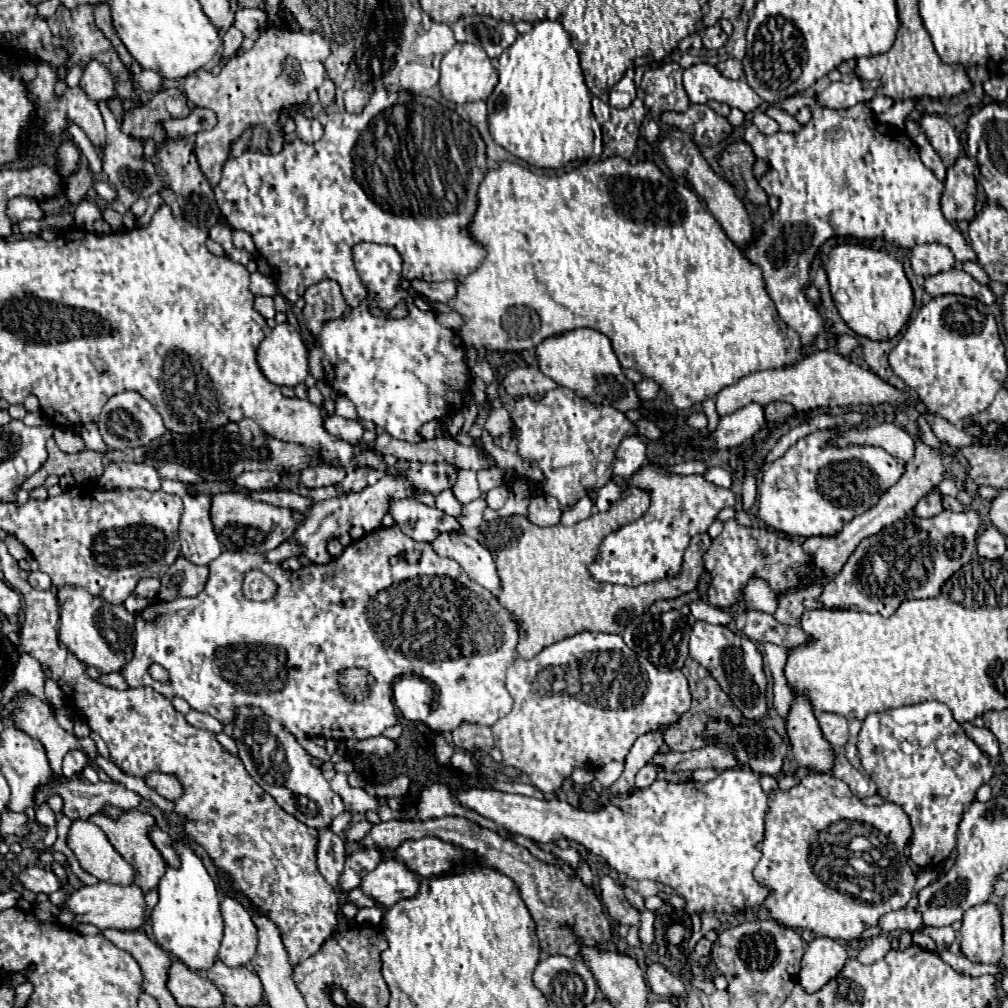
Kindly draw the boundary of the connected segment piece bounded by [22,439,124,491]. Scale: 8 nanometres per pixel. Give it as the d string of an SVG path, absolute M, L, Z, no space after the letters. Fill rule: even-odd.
M50 439L46 447L48 447L48 461L40 471L36 471L28 481L24 481L22 487L26 491L40 487L46 475L66 475L66 473L72 473L72 477L78 483L90 485L100 479L100 473L104 473L104 469L112 461L124 461L124 451L116 451L116 449L108 449L104 453L92 449L84 449L80 453L64 453L56 447L54 439Z

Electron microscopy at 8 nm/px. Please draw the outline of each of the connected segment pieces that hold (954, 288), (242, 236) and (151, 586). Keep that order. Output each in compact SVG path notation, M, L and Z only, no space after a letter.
M950 269L946 273L938 273L938 275L928 277L926 283L924 283L924 289L932 297L954 293L954 295L974 297L974 299L978 299L978 301L982 301L986 305L996 303L996 295L992 293L992 289L988 285L978 283L972 275L964 273L962 269Z
M234 231L234 247L238 247L238 249L246 249L252 257L256 255L254 241L252 241L252 237L250 237L248 233L244 233L244 231Z
M140 579L134 589L134 595L144 599L154 599L158 595L158 589L160 589L160 579Z

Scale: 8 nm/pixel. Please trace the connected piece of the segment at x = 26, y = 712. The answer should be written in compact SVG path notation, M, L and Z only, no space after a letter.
M34 695L18 699L18 707L14 711L14 723L18 729L22 729L24 733L28 733L44 743L48 761L58 775L62 773L60 771L62 757L68 751L72 751L72 749L84 751L90 759L96 759L96 755L98 755L98 747L92 737L76 737L74 733L64 731L58 725L52 707Z

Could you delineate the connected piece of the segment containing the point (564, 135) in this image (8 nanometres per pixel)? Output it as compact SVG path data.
M538 21L534 23L532 31L518 35L516 43L500 55L498 75L500 81L488 97L488 123L494 141L508 153L540 169L561 169L572 161L586 161L602 154L601 125L590 107L592 93L584 83L578 53L570 45L570 35L558 21Z

